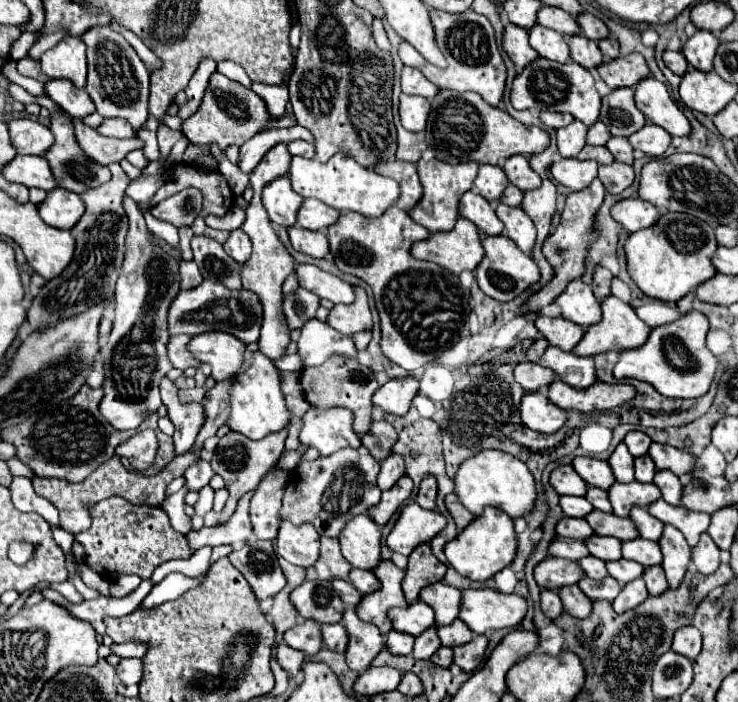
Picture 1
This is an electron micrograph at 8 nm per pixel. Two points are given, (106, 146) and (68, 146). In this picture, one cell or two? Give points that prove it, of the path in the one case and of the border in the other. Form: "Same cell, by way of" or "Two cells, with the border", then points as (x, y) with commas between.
Two cells, with the border (73, 118), (75, 136), (82, 151), (92, 161), (108, 166)

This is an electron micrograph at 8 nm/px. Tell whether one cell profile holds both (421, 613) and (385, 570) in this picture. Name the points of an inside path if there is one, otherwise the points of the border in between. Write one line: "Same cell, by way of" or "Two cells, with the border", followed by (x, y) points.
Two cells, with the border (392, 630), (391, 623), (389, 622), (387, 616), (388, 611), (394, 607), (404, 608), (407, 607), (409, 604)

